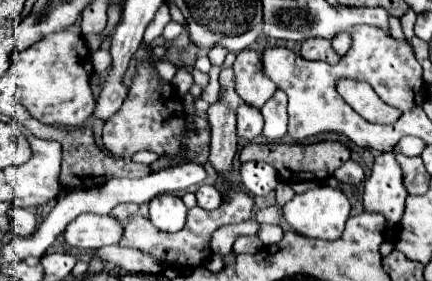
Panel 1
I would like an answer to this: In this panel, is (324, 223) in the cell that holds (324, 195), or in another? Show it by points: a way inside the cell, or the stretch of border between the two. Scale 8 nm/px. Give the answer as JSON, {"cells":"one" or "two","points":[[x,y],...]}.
{"cells":"one","points":[[327,217]]}

